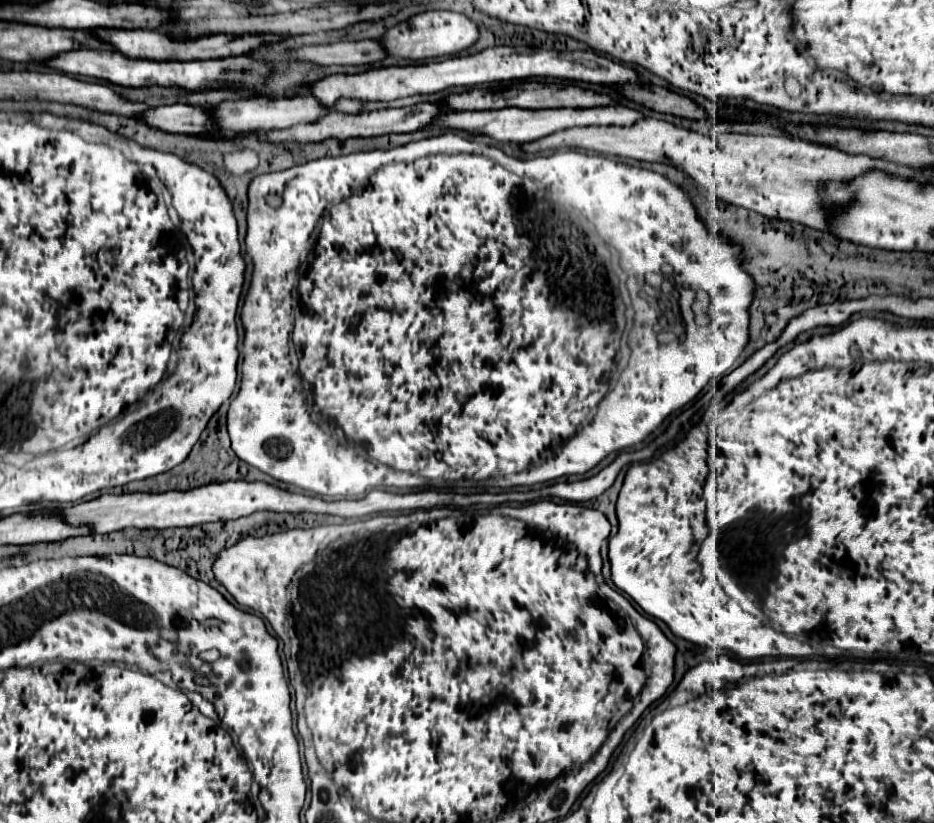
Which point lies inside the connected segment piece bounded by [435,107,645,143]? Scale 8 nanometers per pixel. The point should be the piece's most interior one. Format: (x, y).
(518, 125)

